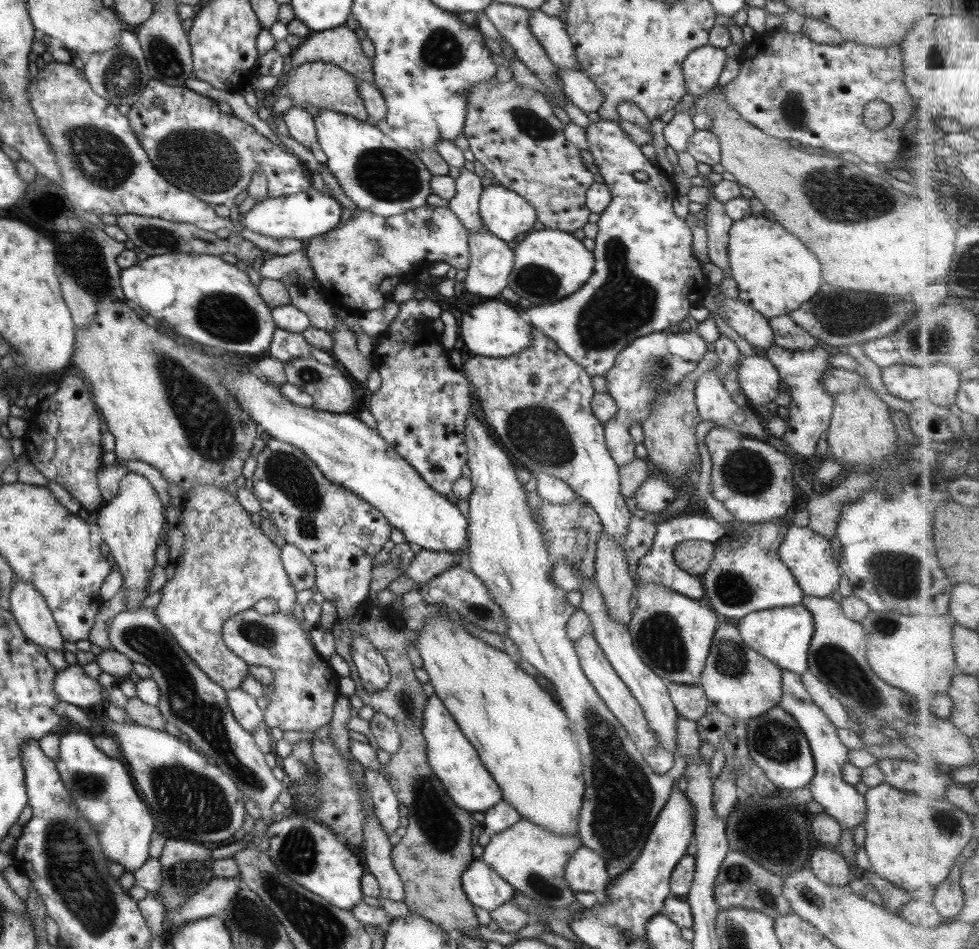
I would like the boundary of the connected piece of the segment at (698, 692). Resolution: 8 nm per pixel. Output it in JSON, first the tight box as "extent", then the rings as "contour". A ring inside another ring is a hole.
{"extent":[665,682,709,721],"contour":[[[665,682],[675,709],[688,720],[697,721],[704,716],[709,702],[701,685]]]}

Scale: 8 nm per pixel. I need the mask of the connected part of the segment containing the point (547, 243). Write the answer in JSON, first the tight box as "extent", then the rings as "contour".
{"extent":[507,229,595,305],"contour":[[[560,229],[532,230],[513,251],[514,264],[507,286],[530,305],[552,304],[574,294],[588,282],[595,265],[593,252],[572,233]]]}

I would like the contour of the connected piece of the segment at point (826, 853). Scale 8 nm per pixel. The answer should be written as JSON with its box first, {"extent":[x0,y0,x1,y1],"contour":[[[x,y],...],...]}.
{"extent":[810,847,855,886],"contour":[[[823,847],[810,857],[812,874],[828,886],[846,886],[855,878],[838,847]]]}

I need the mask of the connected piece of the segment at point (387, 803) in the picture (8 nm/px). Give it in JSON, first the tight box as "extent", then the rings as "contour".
{"extent":[363,767,400,835],"contour":[[[364,767],[363,780],[368,794],[373,796],[372,805],[376,818],[381,822],[383,831],[392,835],[400,826],[400,802],[396,794],[380,771]]]}

